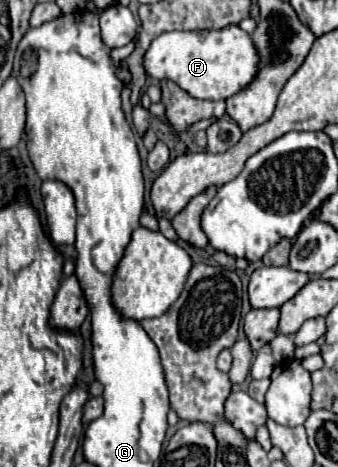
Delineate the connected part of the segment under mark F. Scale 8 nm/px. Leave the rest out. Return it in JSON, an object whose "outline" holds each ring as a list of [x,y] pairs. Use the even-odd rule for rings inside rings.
{"outline":[[[226,26],[222,30],[198,32],[164,32],[152,40],[146,56],[146,74],[156,80],[172,80],[194,98],[226,100],[248,86],[256,74],[258,54],[240,26]]]}

